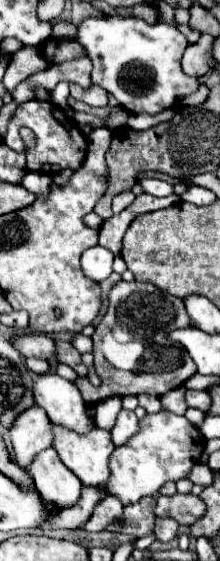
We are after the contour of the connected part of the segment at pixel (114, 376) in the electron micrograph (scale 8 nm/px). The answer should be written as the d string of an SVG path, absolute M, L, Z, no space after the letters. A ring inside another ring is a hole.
M117 282L109 292L109 310L93 334L93 356L101 386L91 386L87 377L75 382L85 402L97 404L109 396L129 394L163 396L167 390L181 386L197 370L193 358L183 346L169 338L169 332L189 326L193 324L183 298L163 292L151 282ZM135 340L141 342L145 350L135 350Z

